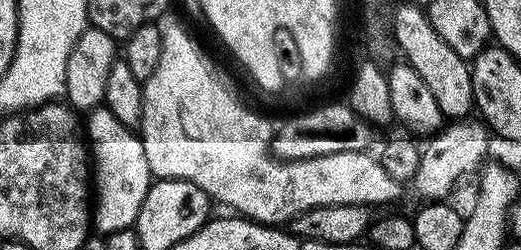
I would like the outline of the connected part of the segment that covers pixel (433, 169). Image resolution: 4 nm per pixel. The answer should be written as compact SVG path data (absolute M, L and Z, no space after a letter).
M451 122L442 130L434 133L422 145L421 166L417 166L417 174L413 181L415 192L427 202L439 202L455 188L455 183L466 172L478 173L484 167L487 156L487 136L489 132L482 123L467 124L471 122Z

